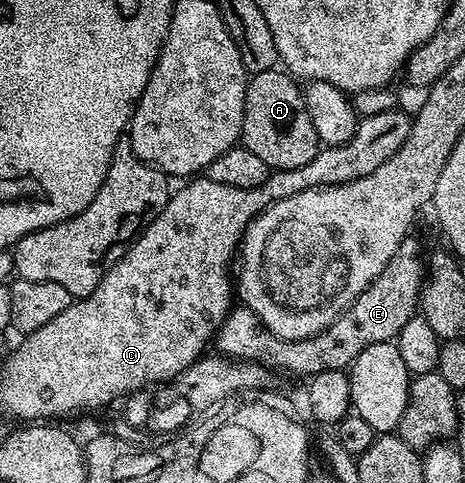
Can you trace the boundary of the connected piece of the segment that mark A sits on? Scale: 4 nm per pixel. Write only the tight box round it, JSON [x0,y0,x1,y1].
[240,69,322,171]

